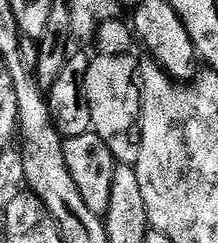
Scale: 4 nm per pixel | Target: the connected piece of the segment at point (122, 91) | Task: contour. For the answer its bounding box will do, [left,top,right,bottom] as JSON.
[85,56,141,166]

